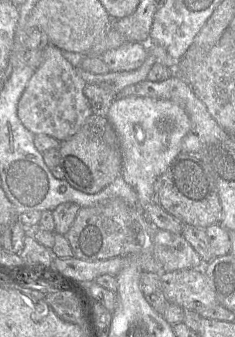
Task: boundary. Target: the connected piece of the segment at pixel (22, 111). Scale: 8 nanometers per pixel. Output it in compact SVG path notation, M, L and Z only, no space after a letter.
M48 44L43 49L42 63L35 69L19 100L17 114L21 123L34 135L47 135L60 142L72 137L93 114L84 94L85 86L86 82L78 74L76 67L64 57L63 51L53 44Z

